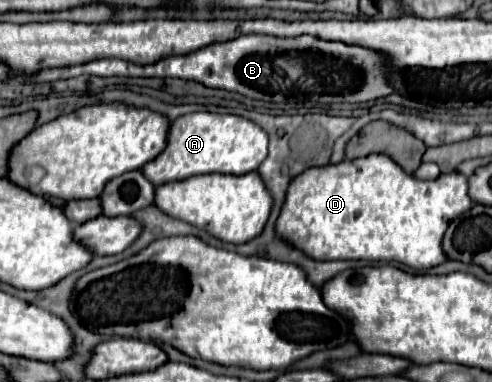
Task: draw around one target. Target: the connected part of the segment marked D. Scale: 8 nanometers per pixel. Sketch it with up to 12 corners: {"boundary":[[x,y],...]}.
{"boundary":[[390,157],[290,181],[276,237],[316,261],[446,261],[468,179]]}

